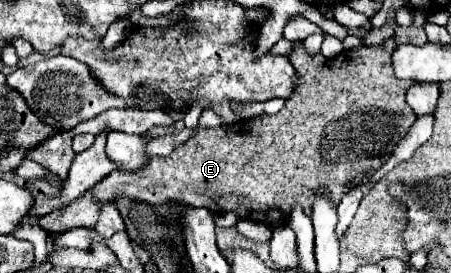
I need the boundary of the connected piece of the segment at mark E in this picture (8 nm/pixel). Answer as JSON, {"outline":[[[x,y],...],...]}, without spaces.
{"outline":[[[293,44],[287,58],[291,58],[291,64],[299,76],[299,86],[279,114],[199,130],[187,142],[177,146],[171,156],[155,156],[147,162],[147,168],[139,168],[139,172],[111,172],[79,200],[47,216],[41,216],[37,224],[45,232],[55,236],[77,226],[93,228],[99,220],[99,204],[113,202],[117,194],[127,194],[129,198],[149,204],[177,200],[191,206],[203,206],[215,214],[233,210],[239,218],[263,222],[267,226],[285,224],[293,204],[301,204],[305,214],[311,214],[311,200],[319,186],[329,188],[335,204],[339,204],[345,190],[349,190],[353,184],[359,184],[361,180],[365,180],[367,174],[385,164],[397,138],[403,138],[417,120],[417,116],[405,102],[405,92],[413,84],[413,80],[399,80],[393,74],[391,52],[383,50],[381,46],[349,48],[335,58],[325,58],[323,54],[311,56],[303,44]]]}

